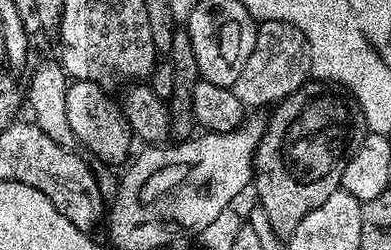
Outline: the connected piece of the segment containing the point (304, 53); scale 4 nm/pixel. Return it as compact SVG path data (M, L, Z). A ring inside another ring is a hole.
M263 20L258 24L256 46L252 46L252 54L248 54L248 62L244 62L244 70L240 70L240 78L236 78L233 90L245 108L254 110L264 104L277 104L310 79L310 47L304 34L288 22Z

